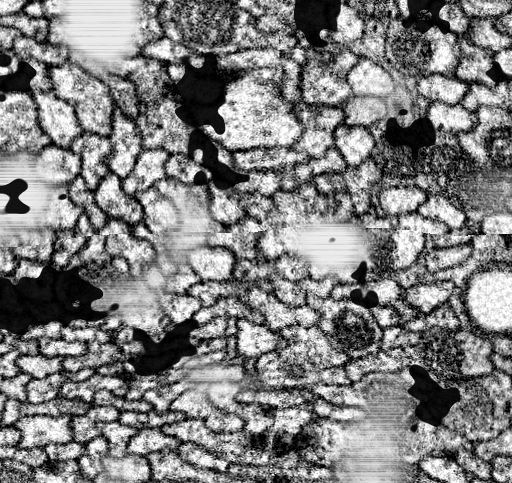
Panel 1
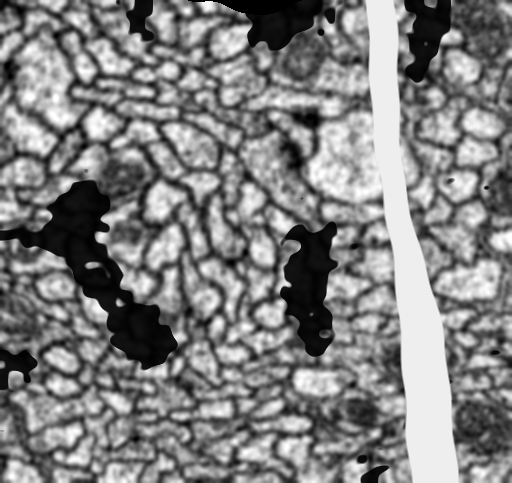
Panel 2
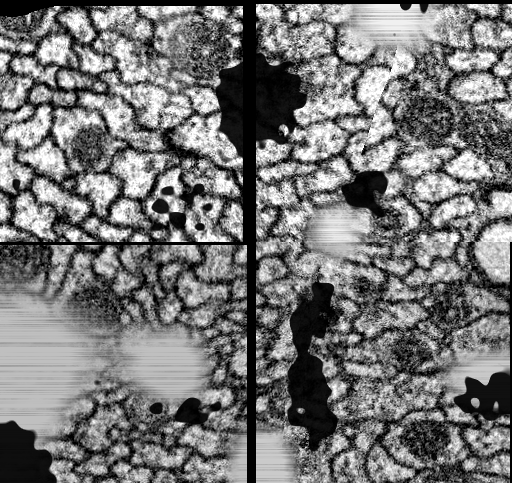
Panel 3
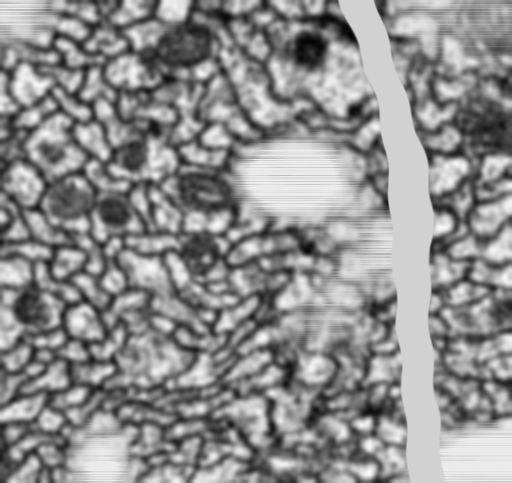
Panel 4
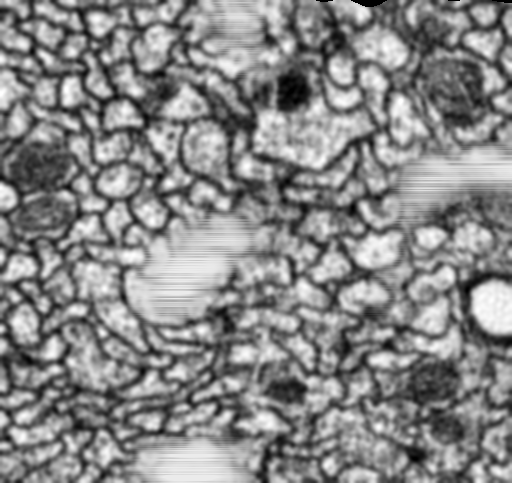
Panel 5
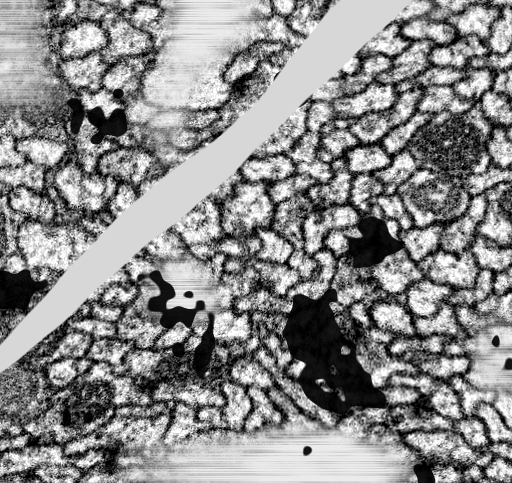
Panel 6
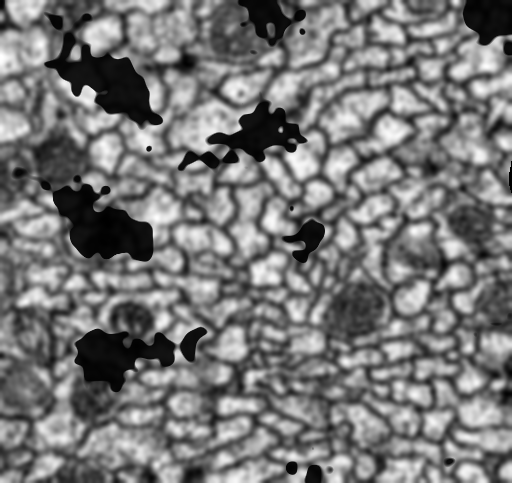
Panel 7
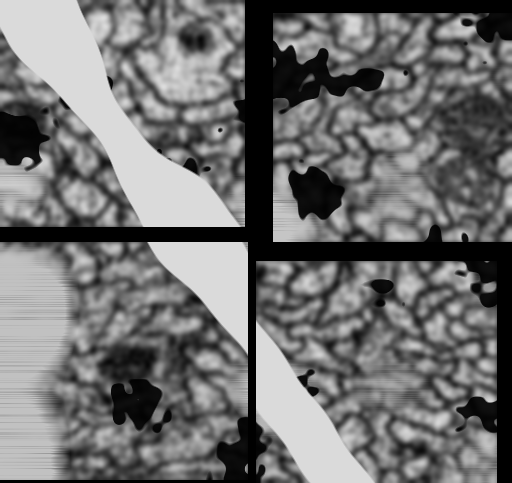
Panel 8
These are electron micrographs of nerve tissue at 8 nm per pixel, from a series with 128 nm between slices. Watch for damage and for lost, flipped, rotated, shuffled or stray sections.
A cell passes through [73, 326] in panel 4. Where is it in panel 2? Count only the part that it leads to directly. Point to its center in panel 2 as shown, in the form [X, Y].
[123, 366]

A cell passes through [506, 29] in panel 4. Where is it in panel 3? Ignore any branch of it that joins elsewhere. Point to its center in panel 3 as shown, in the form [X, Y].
[451, 27]

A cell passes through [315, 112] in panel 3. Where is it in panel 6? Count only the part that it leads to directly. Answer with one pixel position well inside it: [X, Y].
[125, 41]

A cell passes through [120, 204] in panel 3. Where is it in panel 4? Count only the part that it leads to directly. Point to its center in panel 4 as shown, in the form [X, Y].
[159, 160]

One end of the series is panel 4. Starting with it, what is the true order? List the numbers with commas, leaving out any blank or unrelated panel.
4, 5, 8, 6, 2, 1, 7, 3

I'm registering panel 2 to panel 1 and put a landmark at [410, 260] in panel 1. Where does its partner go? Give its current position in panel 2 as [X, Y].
[488, 294]

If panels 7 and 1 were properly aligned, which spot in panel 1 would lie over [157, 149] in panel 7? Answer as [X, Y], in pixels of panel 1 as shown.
[296, 142]

